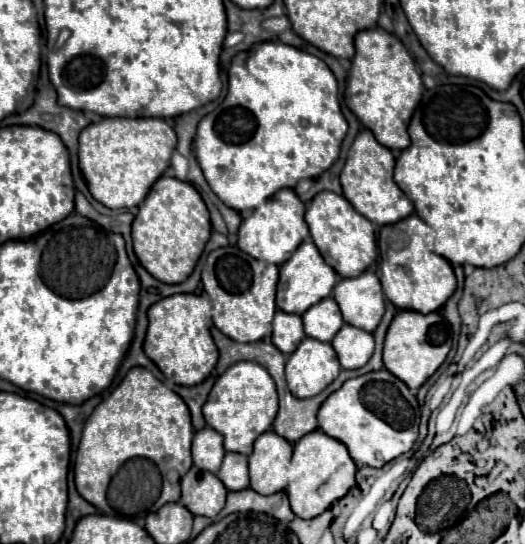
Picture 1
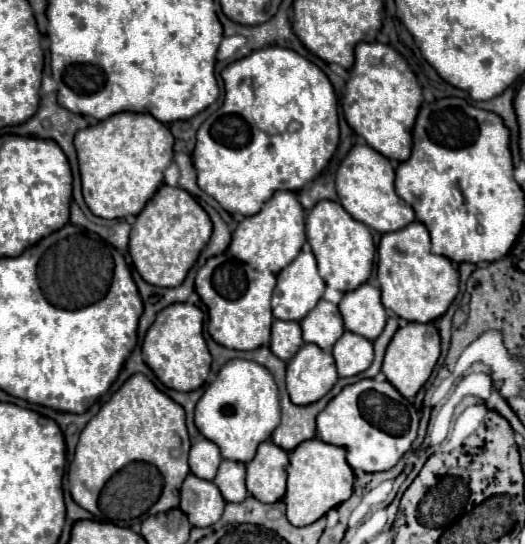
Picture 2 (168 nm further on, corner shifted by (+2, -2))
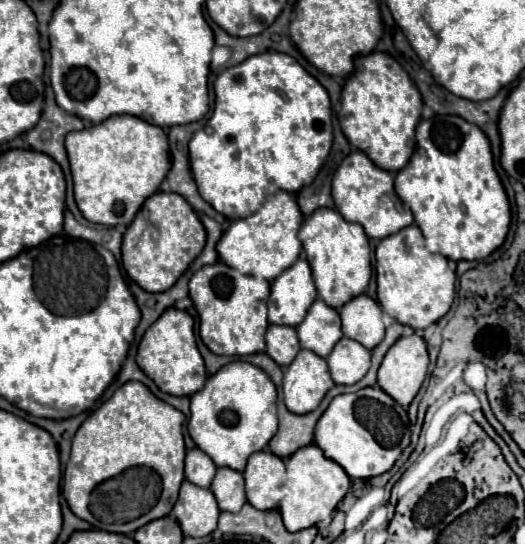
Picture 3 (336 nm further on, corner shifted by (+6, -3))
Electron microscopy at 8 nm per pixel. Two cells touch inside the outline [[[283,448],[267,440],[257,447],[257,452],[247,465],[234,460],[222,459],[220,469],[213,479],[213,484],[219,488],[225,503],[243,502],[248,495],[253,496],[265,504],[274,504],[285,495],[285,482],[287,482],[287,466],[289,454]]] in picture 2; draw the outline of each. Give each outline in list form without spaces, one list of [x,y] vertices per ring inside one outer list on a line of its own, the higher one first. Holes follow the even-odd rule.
[[[267,440],[257,447],[251,462],[246,465],[248,495],[265,504],[274,504],[285,495],[289,454]]]
[[[222,459],[220,469],[213,479],[225,503],[239,503],[248,498],[246,488],[246,464]]]

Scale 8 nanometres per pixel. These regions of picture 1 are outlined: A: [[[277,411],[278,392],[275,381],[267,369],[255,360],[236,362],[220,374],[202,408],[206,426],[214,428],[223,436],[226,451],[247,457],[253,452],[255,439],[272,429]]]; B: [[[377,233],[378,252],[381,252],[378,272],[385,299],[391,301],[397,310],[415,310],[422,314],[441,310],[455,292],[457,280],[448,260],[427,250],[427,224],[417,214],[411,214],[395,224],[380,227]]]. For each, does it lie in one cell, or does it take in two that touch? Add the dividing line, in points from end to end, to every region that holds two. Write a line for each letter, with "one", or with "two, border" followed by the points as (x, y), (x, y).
A: one
B: one

